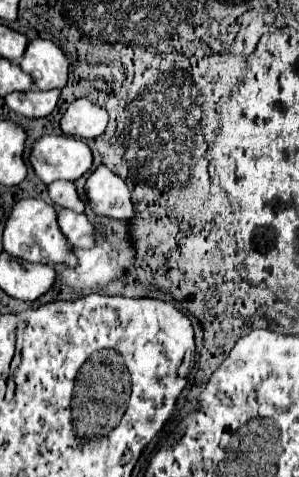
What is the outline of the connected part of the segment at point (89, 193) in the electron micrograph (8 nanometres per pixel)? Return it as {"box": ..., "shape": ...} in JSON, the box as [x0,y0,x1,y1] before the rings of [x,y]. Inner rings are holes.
{"box":[85,165,133,219],"shape":[[[99,165],[85,183],[85,197],[93,213],[111,219],[131,219],[133,203],[125,181],[109,167]]]}

